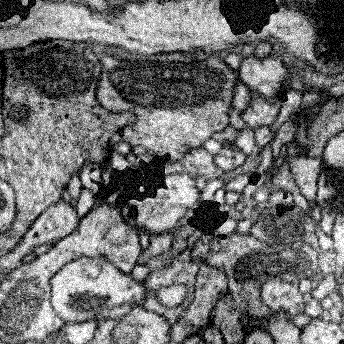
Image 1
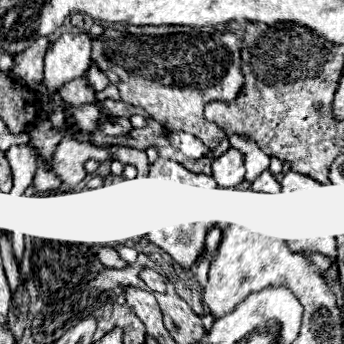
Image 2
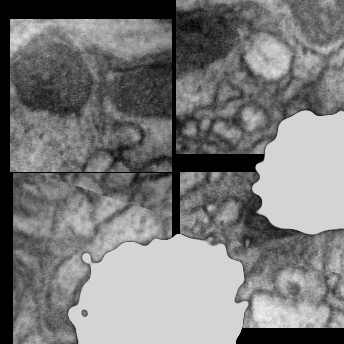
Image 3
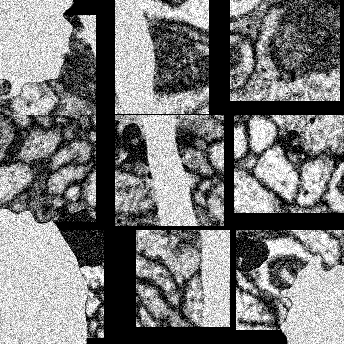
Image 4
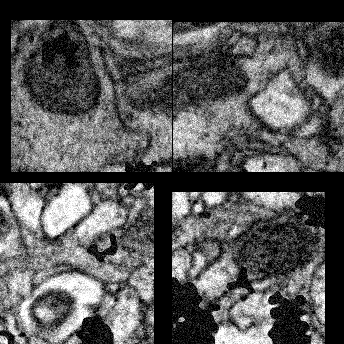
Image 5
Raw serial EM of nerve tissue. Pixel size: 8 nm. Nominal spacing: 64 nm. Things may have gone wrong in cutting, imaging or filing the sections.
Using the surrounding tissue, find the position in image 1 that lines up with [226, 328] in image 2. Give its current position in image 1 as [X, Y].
[117, 280]

